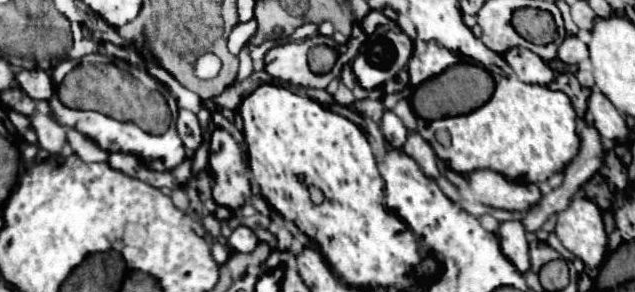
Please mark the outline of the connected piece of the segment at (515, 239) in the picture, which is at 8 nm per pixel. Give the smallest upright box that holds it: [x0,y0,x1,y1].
[497,220,529,274]

